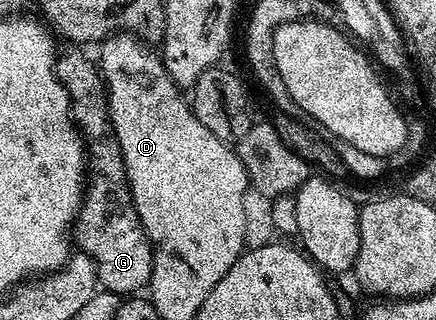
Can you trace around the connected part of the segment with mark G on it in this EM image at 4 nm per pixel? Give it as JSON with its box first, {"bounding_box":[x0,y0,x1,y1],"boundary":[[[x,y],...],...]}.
{"bounding_box":[56,50,153,297],"boundary":[[[72,50],[76,51],[68,51],[65,55],[63,52],[57,58],[56,78],[64,82],[64,88],[72,98],[72,122],[76,124],[81,136],[88,141],[96,139],[86,147],[88,172],[84,202],[80,204],[74,224],[74,243],[80,246],[77,248],[83,254],[96,262],[97,284],[105,291],[128,297],[143,292],[149,286],[153,247],[135,211],[119,145],[112,137],[100,139],[110,131],[108,103],[100,68],[80,52],[83,50]]]}

